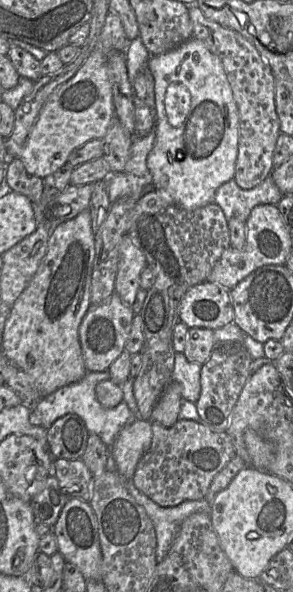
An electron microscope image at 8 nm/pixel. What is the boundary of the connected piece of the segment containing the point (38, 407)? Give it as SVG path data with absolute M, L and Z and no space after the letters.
M107 371L87 372L78 382L64 386L54 393L40 399L34 406L33 412L41 416L41 426L48 430L51 425L59 418L67 414L76 414L85 422L89 434L98 435L102 441L111 447L120 431L132 424L137 418L130 411L124 400L114 408L104 408L96 398L95 389L99 382L110 380L110 374Z

